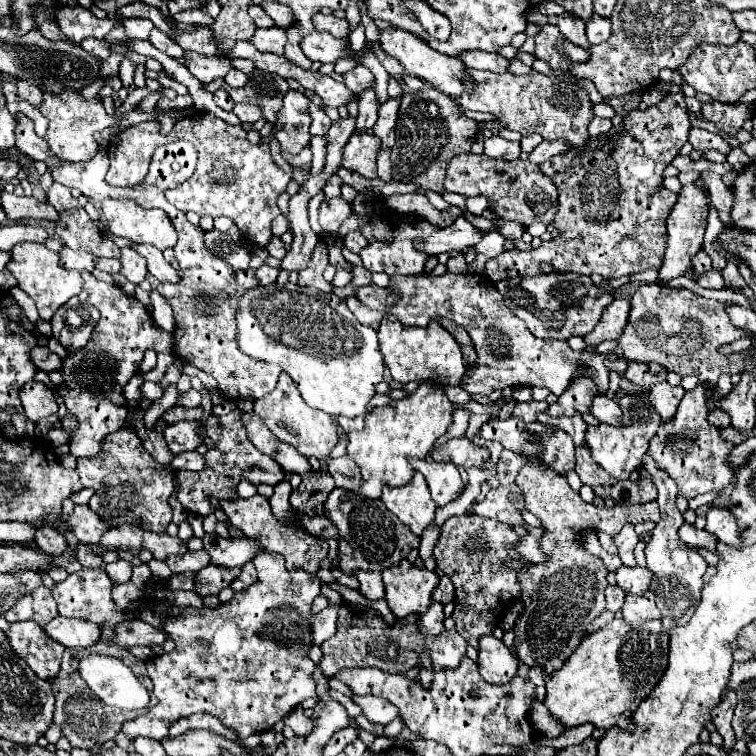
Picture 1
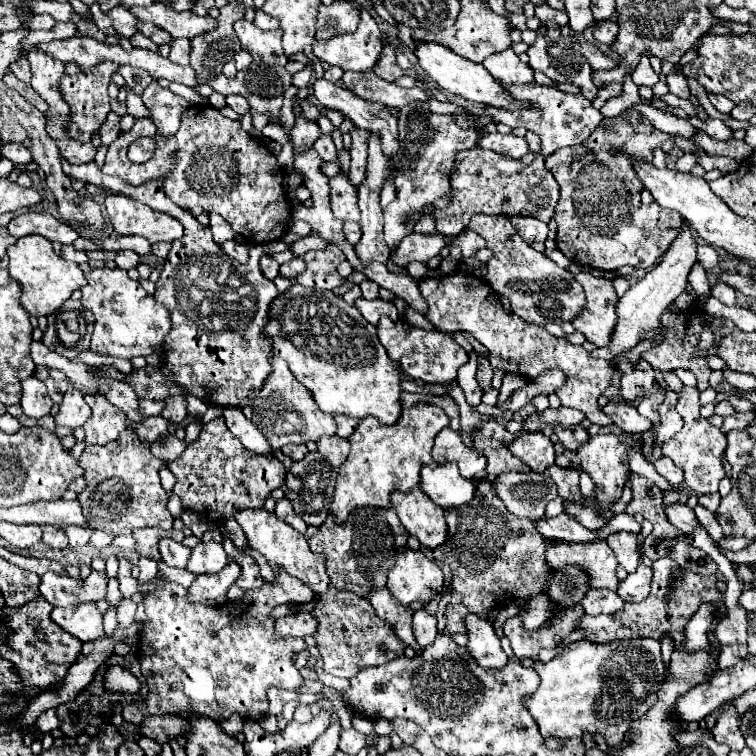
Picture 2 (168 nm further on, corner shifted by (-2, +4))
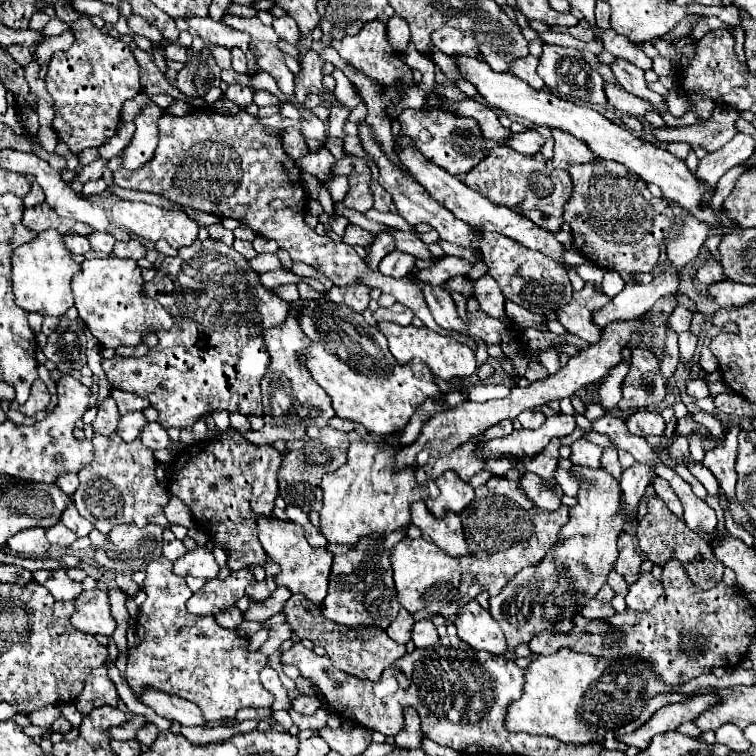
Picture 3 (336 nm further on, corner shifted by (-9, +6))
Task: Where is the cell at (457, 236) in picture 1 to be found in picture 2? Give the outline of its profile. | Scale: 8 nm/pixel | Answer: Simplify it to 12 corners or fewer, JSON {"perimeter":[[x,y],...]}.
{"perimeter":[[410,232],[402,238],[392,260],[406,266],[428,262],[448,244],[442,234]]}

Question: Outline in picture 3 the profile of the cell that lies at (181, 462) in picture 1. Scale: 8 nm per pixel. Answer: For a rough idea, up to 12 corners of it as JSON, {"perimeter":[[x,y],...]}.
{"perimeter":[[147,422],[139,438],[151,450],[169,448],[169,436]]}

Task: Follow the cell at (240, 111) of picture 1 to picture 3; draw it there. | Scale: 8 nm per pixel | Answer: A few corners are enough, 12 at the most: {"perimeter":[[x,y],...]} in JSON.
{"perimeter":[[229,84],[225,98],[237,106],[253,102],[253,90],[241,84]]}

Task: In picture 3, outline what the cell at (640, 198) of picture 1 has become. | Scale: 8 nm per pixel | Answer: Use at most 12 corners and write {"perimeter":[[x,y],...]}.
{"perimeter":[[607,160],[571,166],[573,246],[625,284],[651,272],[673,210]]}

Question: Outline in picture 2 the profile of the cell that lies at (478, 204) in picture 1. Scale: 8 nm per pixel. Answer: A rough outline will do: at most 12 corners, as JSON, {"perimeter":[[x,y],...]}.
{"perimeter":[[476,214],[486,280],[526,322],[572,322],[584,288],[508,216]]}

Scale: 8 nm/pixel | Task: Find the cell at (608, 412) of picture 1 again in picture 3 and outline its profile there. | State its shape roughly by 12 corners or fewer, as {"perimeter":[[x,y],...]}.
{"perimeter":[[639,410],[627,418],[635,436],[663,436],[659,412]]}

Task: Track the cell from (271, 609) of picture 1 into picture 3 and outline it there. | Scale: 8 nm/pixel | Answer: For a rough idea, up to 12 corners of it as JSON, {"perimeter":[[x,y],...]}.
{"perimeter":[[173,562],[147,566],[125,678],[207,722],[271,706],[267,656],[185,608]]}

